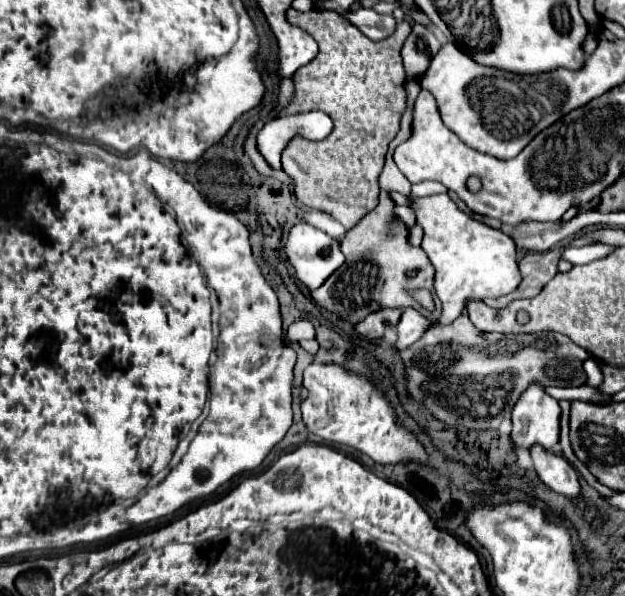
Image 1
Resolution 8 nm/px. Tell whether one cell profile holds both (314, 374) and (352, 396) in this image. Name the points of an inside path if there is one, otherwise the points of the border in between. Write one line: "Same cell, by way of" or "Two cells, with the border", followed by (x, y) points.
Same cell, by way of (336, 379)

